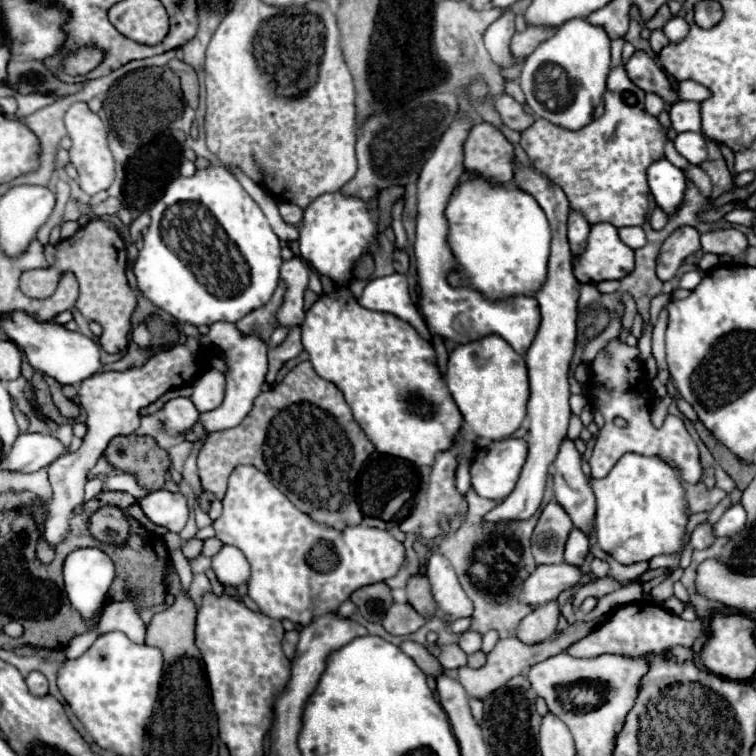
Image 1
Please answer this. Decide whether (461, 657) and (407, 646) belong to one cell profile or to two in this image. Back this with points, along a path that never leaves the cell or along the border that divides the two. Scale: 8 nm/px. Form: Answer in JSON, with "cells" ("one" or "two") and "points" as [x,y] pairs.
{"cells":"two","points":[[436,654],[438,657],[438,661],[441,663],[441,666],[444,666],[444,669],[446,669],[448,672]]}

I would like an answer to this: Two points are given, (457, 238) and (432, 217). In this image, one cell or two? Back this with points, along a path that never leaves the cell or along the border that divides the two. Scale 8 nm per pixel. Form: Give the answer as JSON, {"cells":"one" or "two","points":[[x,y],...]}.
{"cells":"two","points":[[456,186],[447,202],[447,207],[444,209],[444,215],[448,224],[447,244],[454,258],[454,268],[448,273],[447,277]]}

